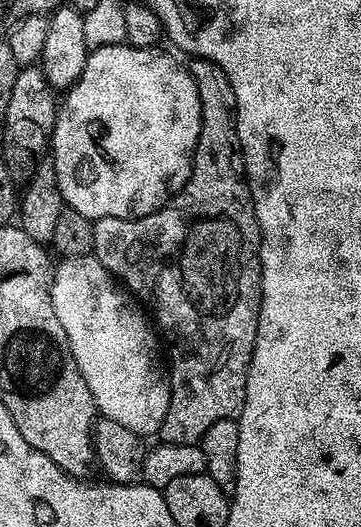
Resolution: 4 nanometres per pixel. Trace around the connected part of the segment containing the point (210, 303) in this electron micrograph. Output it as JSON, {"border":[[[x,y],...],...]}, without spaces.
{"border":[[[196,58],[191,63],[187,65],[187,70],[198,86],[198,98],[202,106],[202,122],[200,123],[200,137],[196,143],[196,153],[192,156],[190,178],[184,183],[184,189],[176,193],[168,203],[163,204],[157,212],[151,212],[142,218],[134,218],[133,220],[107,216],[95,221],[94,246],[92,247],[92,252],[96,259],[102,262],[104,269],[112,273],[133,297],[139,298],[141,301],[149,300],[152,303],[153,309],[151,308],[151,311],[154,313],[155,327],[163,335],[164,332],[168,335],[168,348],[172,351],[172,364],[170,360],[172,393],[170,394],[170,406],[166,410],[166,418],[162,422],[158,433],[159,439],[166,444],[199,444],[206,434],[206,430],[210,430],[210,426],[214,426],[214,422],[239,417],[240,408],[246,398],[248,367],[254,354],[258,318],[260,316],[260,227],[258,226],[252,195],[248,189],[248,177],[244,174],[244,156],[240,153],[240,139],[236,133],[234,90],[230,86],[224,71],[214,61]]]}

